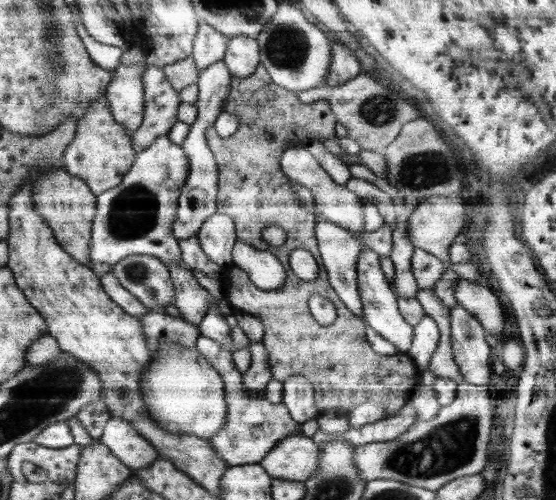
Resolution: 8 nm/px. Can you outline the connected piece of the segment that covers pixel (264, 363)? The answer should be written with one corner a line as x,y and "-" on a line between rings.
263,342
249,343
251,364
248,370
242,374
242,386
252,395
259,390
265,390
266,384
272,378
268,353

